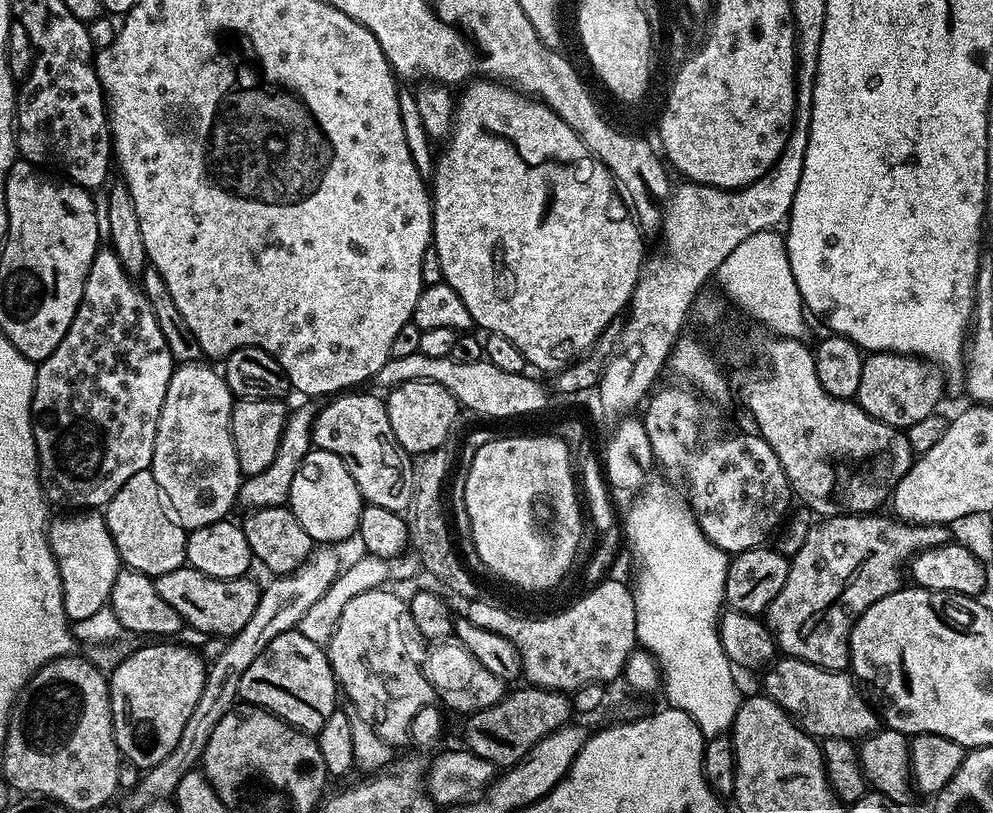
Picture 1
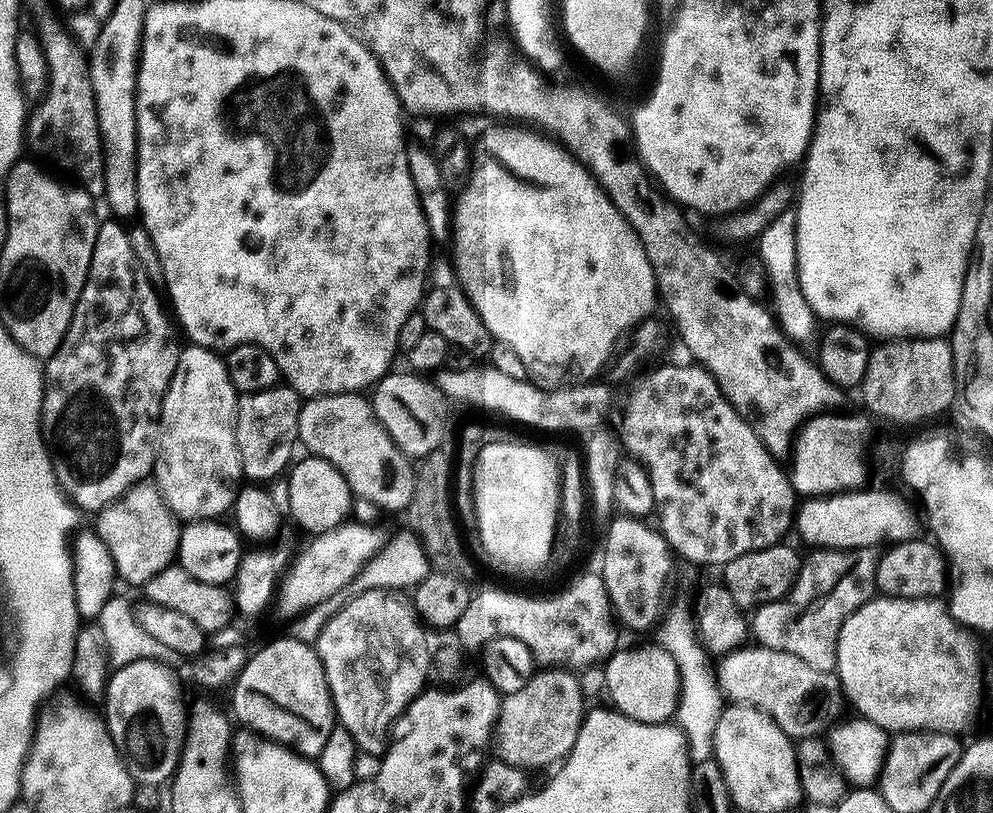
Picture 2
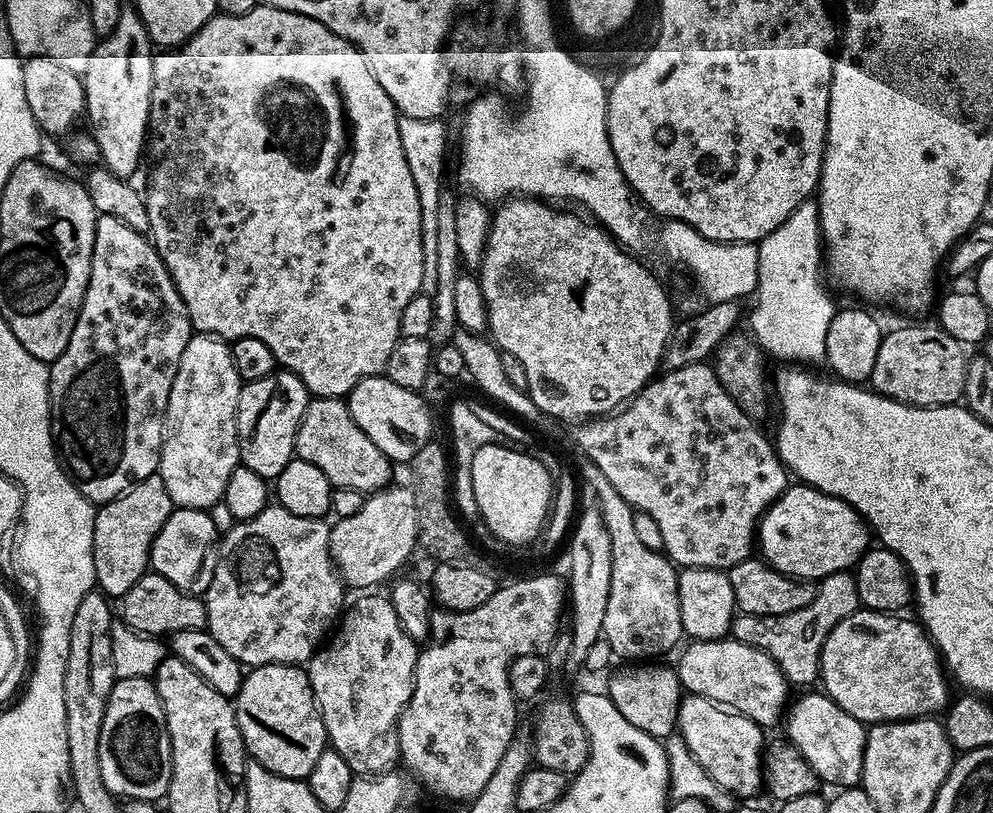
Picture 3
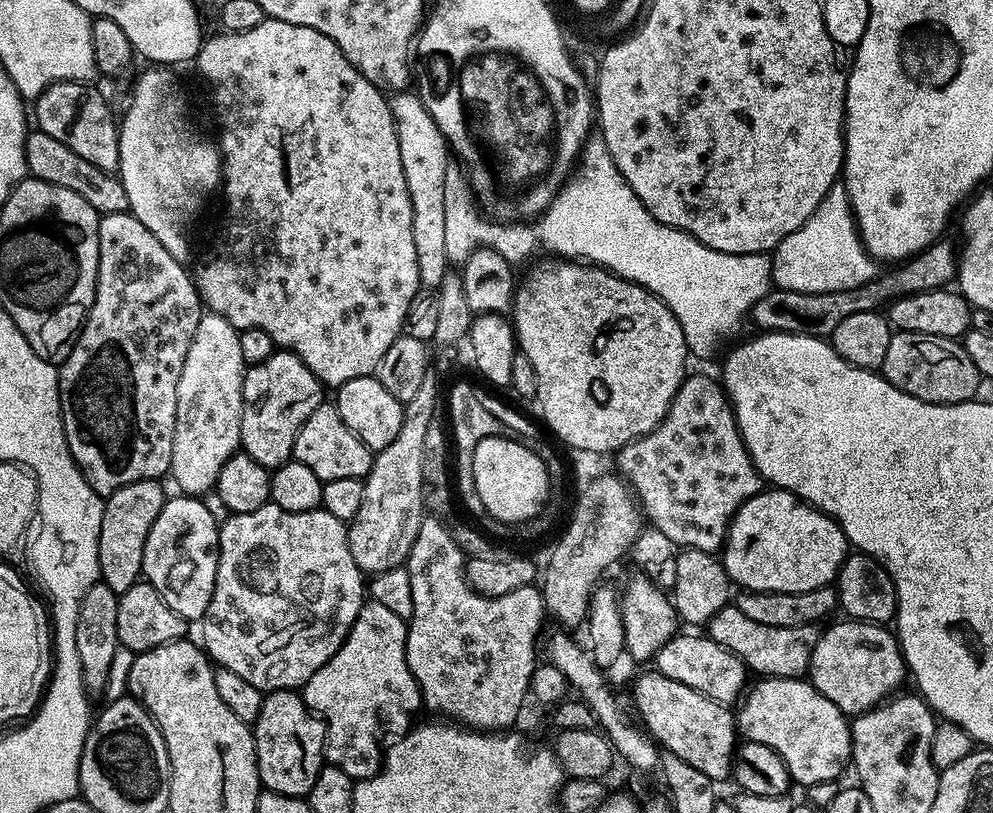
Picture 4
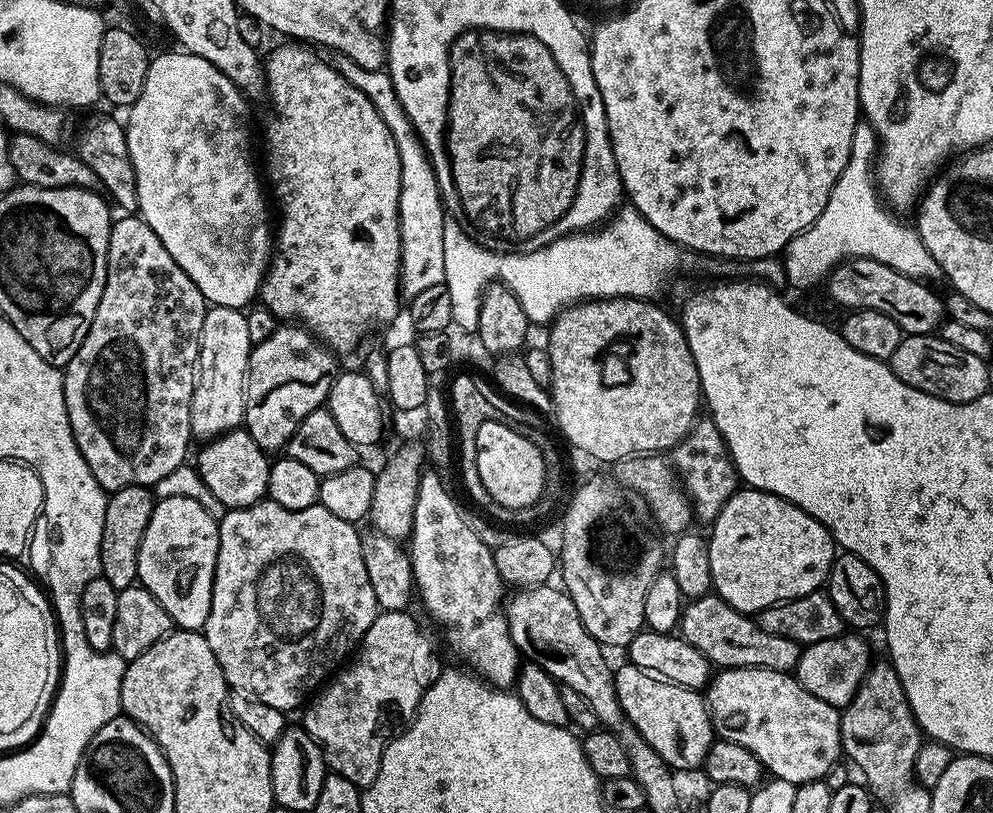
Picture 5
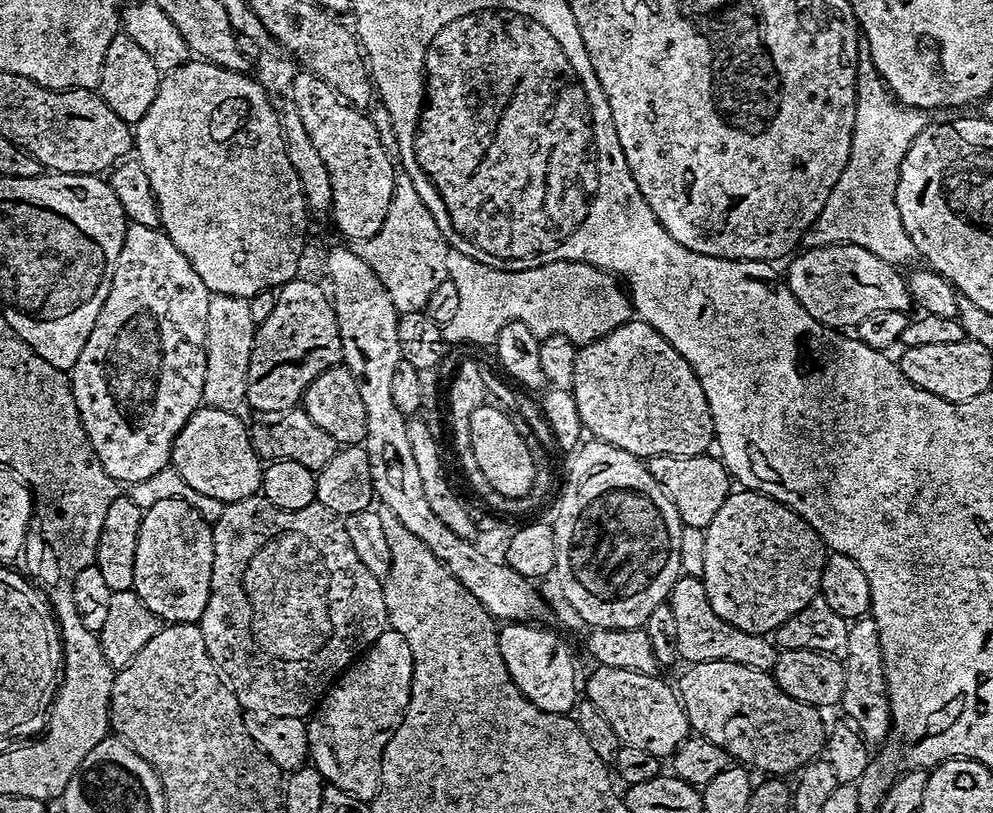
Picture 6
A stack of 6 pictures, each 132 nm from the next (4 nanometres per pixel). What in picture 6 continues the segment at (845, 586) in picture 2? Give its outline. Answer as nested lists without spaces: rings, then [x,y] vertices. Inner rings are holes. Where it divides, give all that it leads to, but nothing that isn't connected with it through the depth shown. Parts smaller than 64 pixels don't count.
[[[681,575],[672,588],[670,605],[673,608],[675,625],[678,629],[679,659],[689,665],[702,662],[738,662],[738,666],[750,666],[754,670],[771,673],[776,665],[778,649],[768,636],[746,634],[746,630],[738,630],[738,626],[730,626],[710,606],[706,598],[703,579],[699,576]]]

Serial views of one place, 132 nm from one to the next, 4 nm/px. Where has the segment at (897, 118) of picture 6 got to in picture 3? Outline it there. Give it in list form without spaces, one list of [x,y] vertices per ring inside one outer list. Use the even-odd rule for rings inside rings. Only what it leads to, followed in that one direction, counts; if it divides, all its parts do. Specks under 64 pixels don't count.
[[[809,198],[801,202],[798,210],[794,210],[794,214],[790,214],[782,226],[778,226],[758,244],[758,280],[754,293],[756,309],[747,313],[746,324],[748,320],[752,327],[750,335],[761,352],[769,357],[777,356],[780,362],[799,362],[804,366],[825,363],[826,330],[830,330],[830,322],[838,311],[837,305],[832,305],[828,288],[824,285],[825,273],[822,269],[825,264],[826,249],[820,235],[820,205],[815,199]]]

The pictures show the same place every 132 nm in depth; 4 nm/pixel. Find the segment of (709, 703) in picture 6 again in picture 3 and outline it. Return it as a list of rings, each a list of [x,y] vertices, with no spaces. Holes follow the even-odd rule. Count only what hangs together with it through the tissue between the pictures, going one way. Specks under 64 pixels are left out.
[[[808,690],[805,696],[791,701],[786,712],[787,739],[810,762],[817,781],[840,784],[841,789],[854,788],[864,775],[864,747],[868,728],[861,720],[846,714],[823,691]]]

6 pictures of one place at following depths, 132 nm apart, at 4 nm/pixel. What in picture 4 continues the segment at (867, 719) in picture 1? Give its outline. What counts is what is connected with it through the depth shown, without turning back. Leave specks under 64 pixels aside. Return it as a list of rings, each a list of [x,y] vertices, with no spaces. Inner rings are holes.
[[[683,634],[672,636],[657,651],[654,668],[659,675],[670,678],[674,682],[682,682],[682,686],[690,686],[690,690],[698,690],[703,696],[708,696],[725,706],[732,706],[732,703],[735,705],[741,699],[750,680],[750,673],[744,667],[744,663],[734,654],[730,654],[730,650],[718,646],[716,642],[708,639],[704,634],[700,634],[700,636],[683,636]]]

